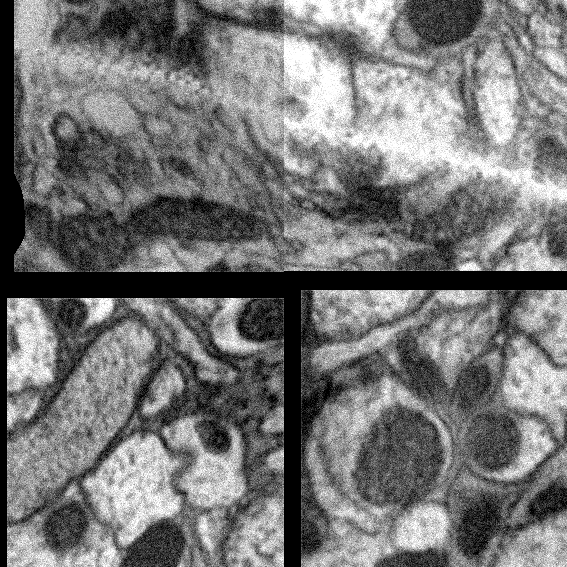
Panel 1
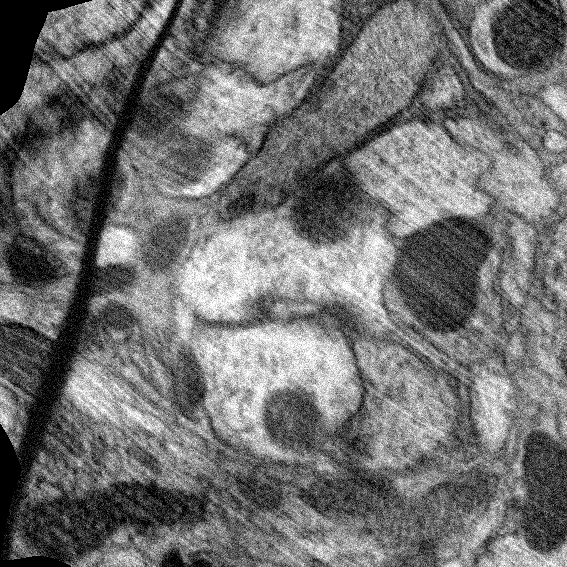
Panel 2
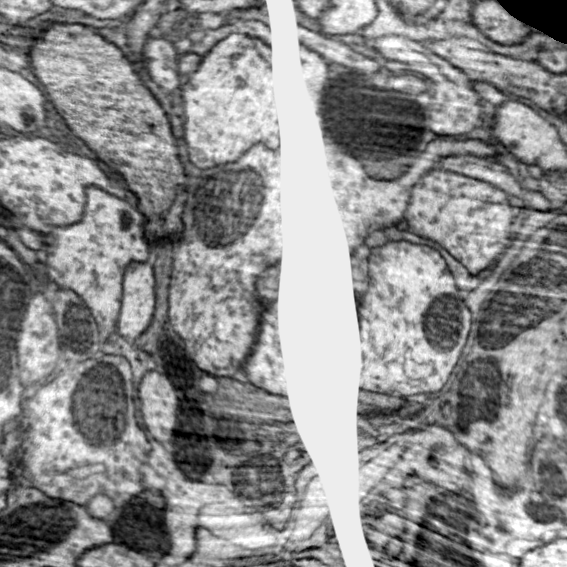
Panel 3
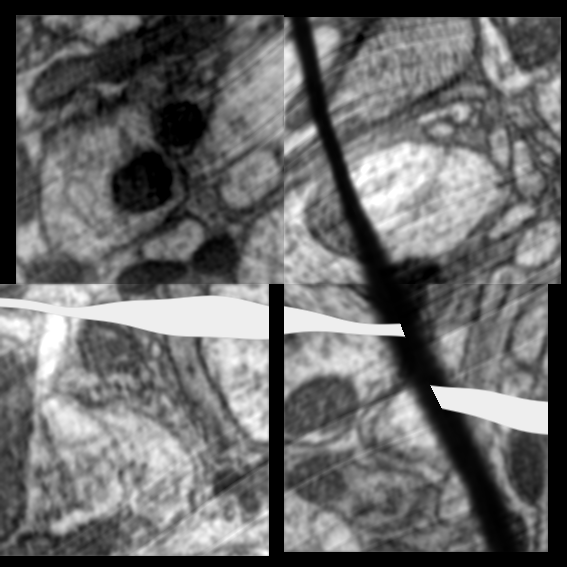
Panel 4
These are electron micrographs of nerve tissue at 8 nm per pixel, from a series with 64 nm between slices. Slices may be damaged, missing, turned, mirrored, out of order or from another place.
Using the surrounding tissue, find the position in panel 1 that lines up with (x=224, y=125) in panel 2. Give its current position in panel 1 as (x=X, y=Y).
(x=526, y=406)

